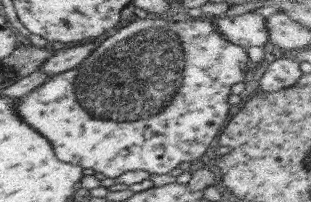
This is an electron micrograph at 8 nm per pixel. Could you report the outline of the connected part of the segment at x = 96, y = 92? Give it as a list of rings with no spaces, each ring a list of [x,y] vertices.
[[[159,16],[156,20],[135,18],[112,36],[102,37],[99,46],[74,69],[52,75],[41,86],[34,88],[24,97],[18,98],[17,112],[23,122],[27,122],[31,128],[35,128],[41,136],[45,136],[51,142],[61,162],[82,166],[84,169],[91,168],[94,172],[105,174],[107,178],[117,178],[129,170],[147,170],[150,174],[169,174],[181,162],[191,162],[203,156],[205,150],[211,146],[211,142],[216,142],[220,130],[229,120],[227,113],[231,105],[227,103],[227,97],[231,94],[231,86],[237,82],[245,82],[249,78],[247,62],[249,62],[249,55],[246,49],[225,40],[216,30],[214,19],[178,17],[169,20],[164,16]]]

